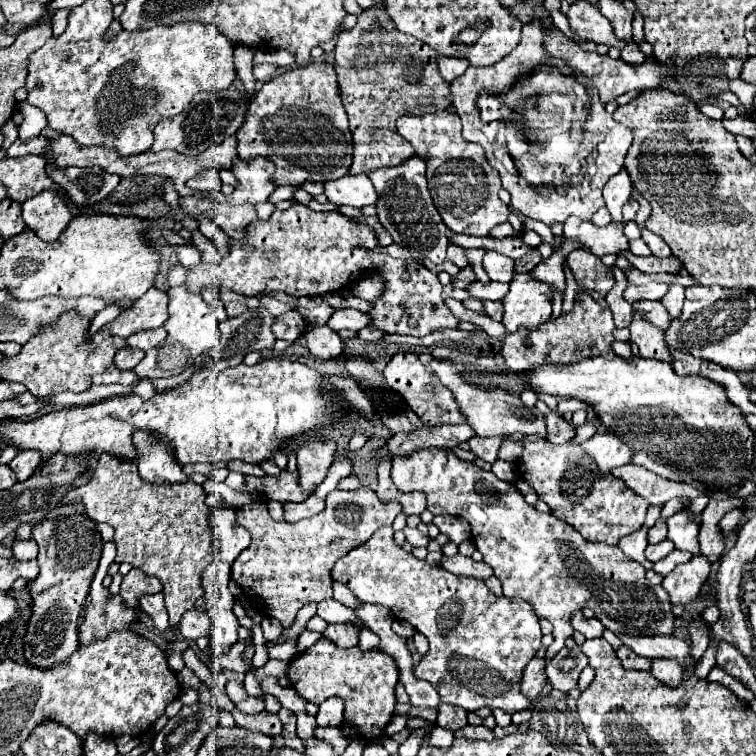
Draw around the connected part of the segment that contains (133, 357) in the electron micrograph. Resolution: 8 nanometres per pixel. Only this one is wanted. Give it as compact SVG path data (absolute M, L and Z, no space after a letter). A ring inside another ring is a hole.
M124 348L124 350L118 350L118 352L116 352L116 356L114 356L114 366L116 366L118 370L132 370L142 358L144 358L144 352L142 352L142 350Z

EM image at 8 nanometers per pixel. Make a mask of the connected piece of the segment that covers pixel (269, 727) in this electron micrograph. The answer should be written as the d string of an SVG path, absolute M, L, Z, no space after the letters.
M262 710L260 714L256 716L246 716L246 714L240 714L240 718L236 720L240 726L248 728L248 730L258 730L258 732L264 732L264 734L270 734L270 736L280 736L284 732L284 726L282 722L278 720L278 714L270 714L266 710Z

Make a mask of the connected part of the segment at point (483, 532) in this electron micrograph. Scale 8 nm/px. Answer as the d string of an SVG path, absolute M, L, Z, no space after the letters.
M420 450L408 458L396 456L392 458L392 482L400 492L424 492L428 500L428 510L438 514L452 514L468 520L474 536L474 544L478 552L484 556L484 562L494 570L494 576L502 582L506 598L520 598L526 600L536 616L546 618L554 630L554 642L546 652L546 658L552 658L562 646L564 640L572 636L570 618L576 610L590 608L594 610L596 618L616 634L632 634L632 636L672 636L674 634L674 614L668 592L662 586L652 586L646 576L644 568L626 558L618 546L596 544L588 542L576 532L570 524L558 520L552 514L540 514L534 506L530 506L520 490L512 482L498 480L492 472L474 466L472 462L464 462L452 452L444 450Z

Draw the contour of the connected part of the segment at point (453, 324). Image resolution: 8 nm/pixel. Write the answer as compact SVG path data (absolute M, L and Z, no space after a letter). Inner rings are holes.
M368 252L370 260L378 266L376 274L384 280L384 290L378 298L372 300L372 310L368 312L368 328L382 330L384 334L410 334L410 336L428 336L444 328L458 328L458 318L442 300L442 284L438 274L432 274L424 264L416 260L392 258L382 252Z

